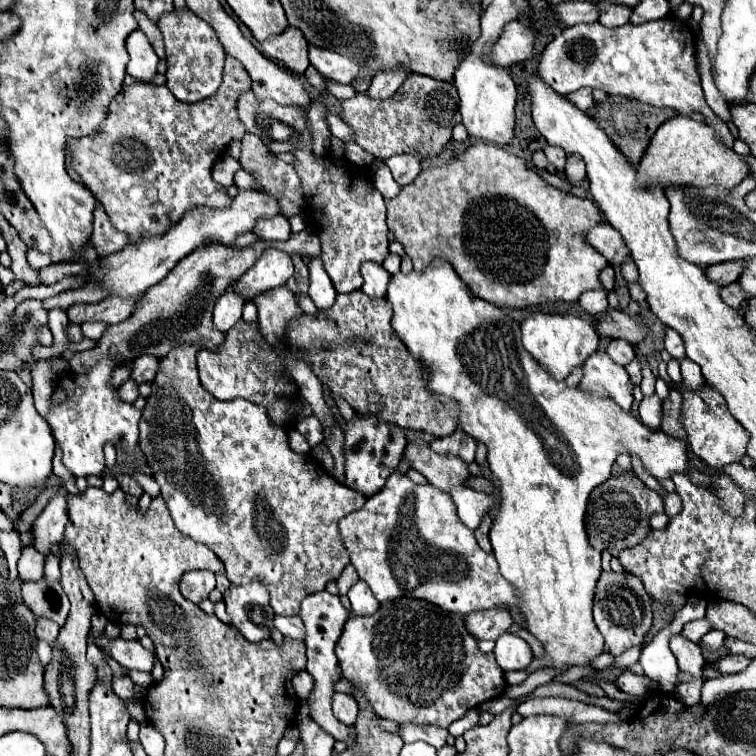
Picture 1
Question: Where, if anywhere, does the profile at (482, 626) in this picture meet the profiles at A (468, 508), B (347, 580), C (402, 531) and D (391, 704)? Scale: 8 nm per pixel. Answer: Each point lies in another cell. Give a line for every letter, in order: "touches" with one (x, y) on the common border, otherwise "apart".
A: apart
B: apart
C: touches (479, 610)
D: touches (467, 630)

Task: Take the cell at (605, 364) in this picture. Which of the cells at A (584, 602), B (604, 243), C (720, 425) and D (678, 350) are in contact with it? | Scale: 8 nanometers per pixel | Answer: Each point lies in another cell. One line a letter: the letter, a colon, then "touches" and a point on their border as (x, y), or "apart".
A: touches (604, 397)
B: apart
C: apart
D: apart

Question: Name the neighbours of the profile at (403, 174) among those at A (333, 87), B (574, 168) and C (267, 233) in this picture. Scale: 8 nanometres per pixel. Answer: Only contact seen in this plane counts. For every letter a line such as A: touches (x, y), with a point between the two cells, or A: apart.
A: apart
B: apart
C: apart

